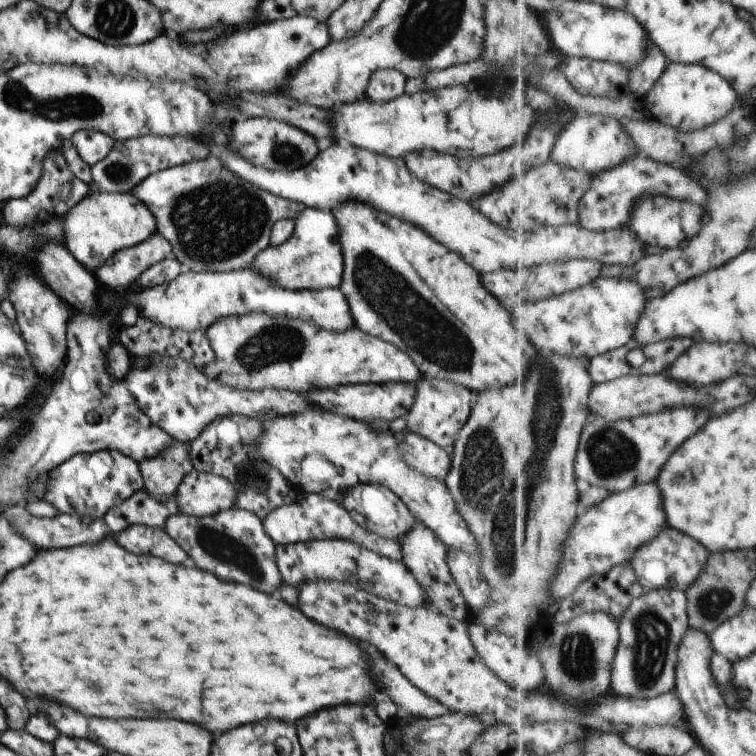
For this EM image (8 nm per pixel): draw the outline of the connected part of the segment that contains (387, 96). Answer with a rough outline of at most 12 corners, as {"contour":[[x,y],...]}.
{"contour":[[397,69],[376,70],[365,96],[378,103],[404,94],[408,78]]}

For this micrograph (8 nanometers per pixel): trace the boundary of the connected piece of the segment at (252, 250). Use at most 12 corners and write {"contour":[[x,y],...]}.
{"contour":[[218,156],[131,192],[193,272],[251,266],[301,203]]}

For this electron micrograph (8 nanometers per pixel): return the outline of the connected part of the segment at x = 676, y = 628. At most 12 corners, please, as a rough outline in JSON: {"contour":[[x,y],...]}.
{"contour":[[654,590],[620,620],[612,693],[678,688],[686,591]]}

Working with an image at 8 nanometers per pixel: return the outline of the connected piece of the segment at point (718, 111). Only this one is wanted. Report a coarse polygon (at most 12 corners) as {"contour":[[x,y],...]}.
{"contour":[[670,63],[642,97],[684,133],[733,112],[738,92],[706,65]]}

